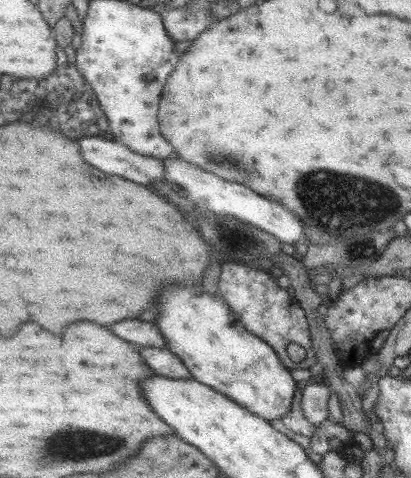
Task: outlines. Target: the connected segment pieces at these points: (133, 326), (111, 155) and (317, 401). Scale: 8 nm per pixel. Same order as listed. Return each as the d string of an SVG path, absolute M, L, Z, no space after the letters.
M123 320L123 322L111 324L109 330L115 330L115 334L119 334L119 338L127 338L127 342L133 342L139 347L166 348L163 337L151 322Z
M87 136L77 140L83 146L83 158L91 162L97 170L105 174L117 174L121 178L131 178L131 182L147 184L151 180L164 180L160 159L141 156L129 150L121 142L105 140L99 136Z
M314 380L307 381L301 385L301 400L300 407L303 411L303 416L311 422L317 424L323 419L326 419L327 399L332 396L324 384L315 382Z

